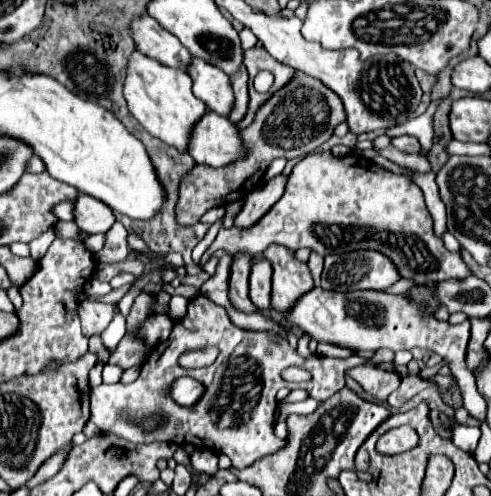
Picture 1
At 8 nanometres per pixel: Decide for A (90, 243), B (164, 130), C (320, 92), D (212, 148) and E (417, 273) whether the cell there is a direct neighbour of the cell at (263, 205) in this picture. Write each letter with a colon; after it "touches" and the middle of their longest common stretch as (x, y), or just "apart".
A: apart
B: apart
C: touches (253, 190)
D: apart
E: touches (267, 212)

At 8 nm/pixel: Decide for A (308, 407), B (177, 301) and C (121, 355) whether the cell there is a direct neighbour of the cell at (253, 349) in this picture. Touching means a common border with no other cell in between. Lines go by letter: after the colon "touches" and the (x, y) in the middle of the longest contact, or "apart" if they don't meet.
A: touches (314, 398)
B: touches (184, 313)
C: touches (145, 357)

